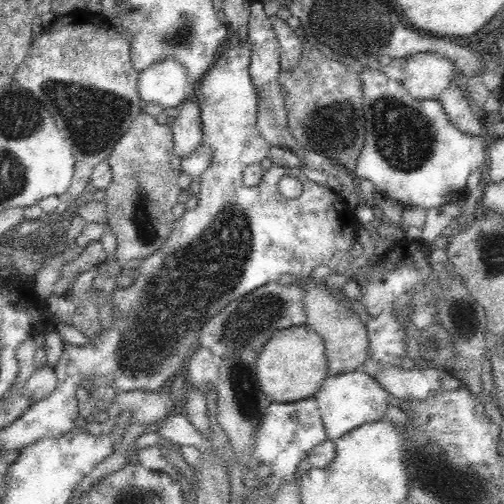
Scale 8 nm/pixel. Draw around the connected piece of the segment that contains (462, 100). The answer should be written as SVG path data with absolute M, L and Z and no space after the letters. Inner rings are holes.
M456 76L450 81L445 91L438 97L439 103L445 110L448 120L466 136L481 136L485 130L480 123L481 117L474 115L470 109L470 101L460 91Z

